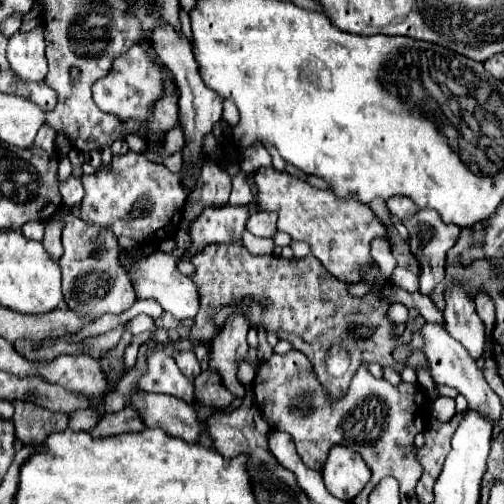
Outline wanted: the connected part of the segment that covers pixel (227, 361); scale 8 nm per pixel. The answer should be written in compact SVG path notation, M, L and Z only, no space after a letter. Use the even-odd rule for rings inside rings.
M229 317L223 331L219 331L219 335L211 341L209 369L219 373L223 387L236 398L243 398L246 393L243 383L237 377L237 369L249 351L247 331L249 321L245 317Z

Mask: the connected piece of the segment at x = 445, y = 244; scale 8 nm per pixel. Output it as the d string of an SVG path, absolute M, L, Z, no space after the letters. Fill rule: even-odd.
M421 209L417 211L411 219L403 221L403 225L409 229L409 245L411 251L423 261L421 265L421 277L419 277L419 293L429 295L439 283L445 281L445 255L447 251L457 243L461 229L457 225L447 225L441 221L439 213L435 213L433 209Z

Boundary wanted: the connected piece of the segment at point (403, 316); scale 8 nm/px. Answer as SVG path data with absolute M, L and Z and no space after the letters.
M391 303L389 315L391 315L391 319L395 323L405 323L409 319L409 309L403 303Z

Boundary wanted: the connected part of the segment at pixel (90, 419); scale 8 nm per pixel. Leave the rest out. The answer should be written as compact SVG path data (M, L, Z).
M79 409L71 415L71 421L69 421L69 427L75 429L75 431L91 431L99 421L99 415L93 413L91 409Z

